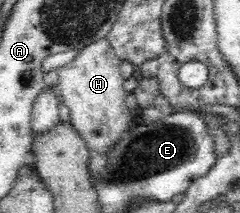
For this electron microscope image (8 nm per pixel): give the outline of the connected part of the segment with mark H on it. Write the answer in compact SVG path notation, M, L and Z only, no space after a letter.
M102 38L80 49L65 66L56 68L58 74L58 90L61 101L69 109L71 125L86 142L87 148L92 152L109 154L109 149L123 138L123 134L129 131L133 120L132 113L126 105L127 92L123 88L124 79L121 77L121 59L115 54L111 43Z

